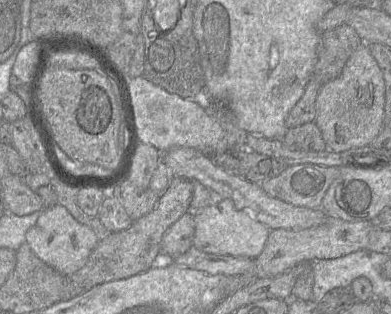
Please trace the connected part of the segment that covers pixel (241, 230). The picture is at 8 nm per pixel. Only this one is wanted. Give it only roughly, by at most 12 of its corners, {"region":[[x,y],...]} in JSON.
{"region":[[223,198],[195,211],[192,245],[255,259],[270,232]]}

